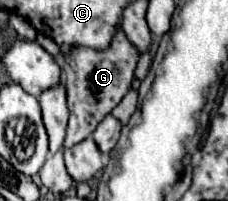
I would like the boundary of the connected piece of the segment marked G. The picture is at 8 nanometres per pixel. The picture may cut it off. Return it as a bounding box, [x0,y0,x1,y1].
[61,27,139,147]

